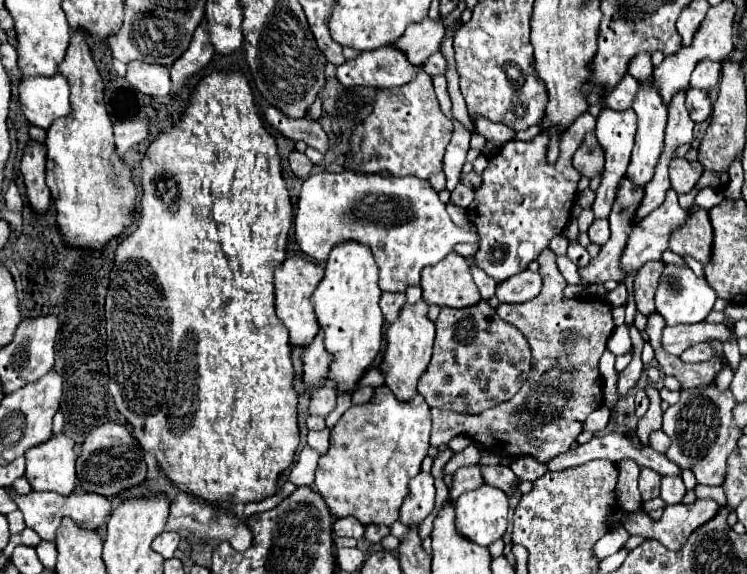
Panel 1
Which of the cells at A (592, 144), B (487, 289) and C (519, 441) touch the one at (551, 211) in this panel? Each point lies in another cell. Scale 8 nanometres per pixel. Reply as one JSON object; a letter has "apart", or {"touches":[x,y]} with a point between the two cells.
{"A":{"touches":[575,152]},"B":{"touches":[484,272]},"C":{"touches":[541,251]}}

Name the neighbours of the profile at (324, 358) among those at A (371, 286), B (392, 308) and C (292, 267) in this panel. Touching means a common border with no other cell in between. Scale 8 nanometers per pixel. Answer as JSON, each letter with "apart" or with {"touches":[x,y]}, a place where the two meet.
{"A":{"touches":[327,352]},"B":"apart","C":{"touches":[312,340]}}

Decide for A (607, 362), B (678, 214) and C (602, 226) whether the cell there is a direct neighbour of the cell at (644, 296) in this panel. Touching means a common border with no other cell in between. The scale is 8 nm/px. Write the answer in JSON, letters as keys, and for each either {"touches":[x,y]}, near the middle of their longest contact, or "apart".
{"A":"apart","B":{"touches":[645,263]},"C":"apart"}

